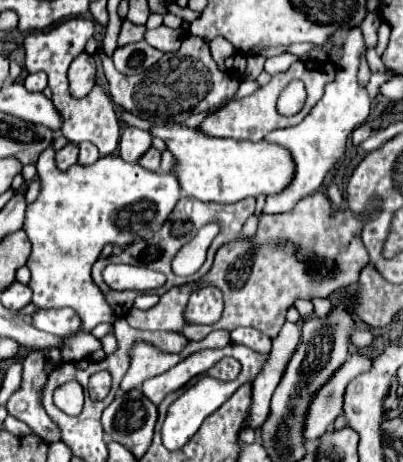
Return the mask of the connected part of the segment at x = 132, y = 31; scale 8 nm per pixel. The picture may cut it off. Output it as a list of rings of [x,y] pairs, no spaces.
[[[123,20],[121,32],[119,32],[119,38],[117,38],[117,46],[139,42],[139,40],[143,40],[143,34],[145,34],[145,26],[135,26],[133,22]]]

